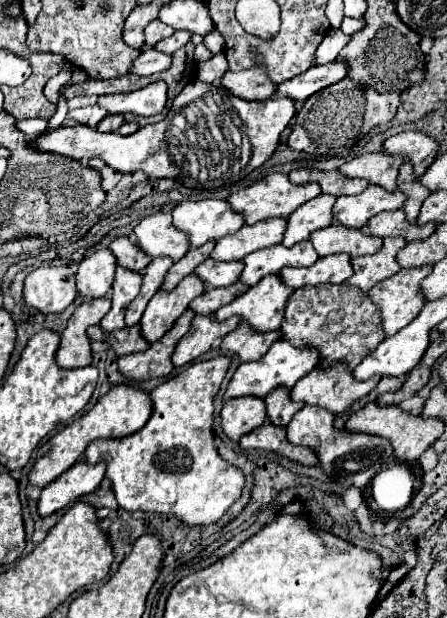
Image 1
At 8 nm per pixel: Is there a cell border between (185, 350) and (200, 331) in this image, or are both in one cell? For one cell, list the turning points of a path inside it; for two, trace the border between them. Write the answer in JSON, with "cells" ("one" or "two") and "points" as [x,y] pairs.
{"cells":"one","points":[[194,341]]}

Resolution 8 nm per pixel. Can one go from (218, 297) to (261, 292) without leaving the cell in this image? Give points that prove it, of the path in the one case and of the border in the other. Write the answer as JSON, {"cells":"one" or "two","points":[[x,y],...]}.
{"cells":"two","points":[[214,314],[224,305],[231,303],[240,295],[246,293],[246,291],[249,291],[251,286]]}

